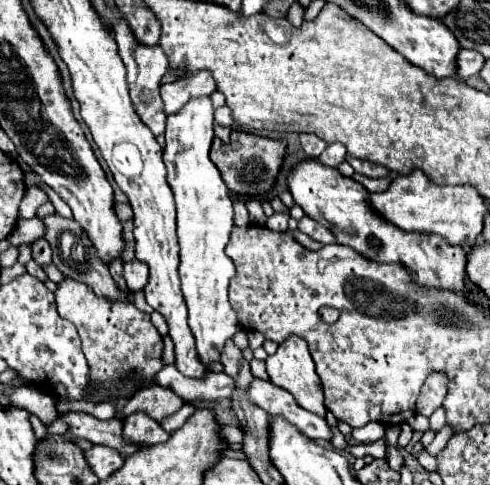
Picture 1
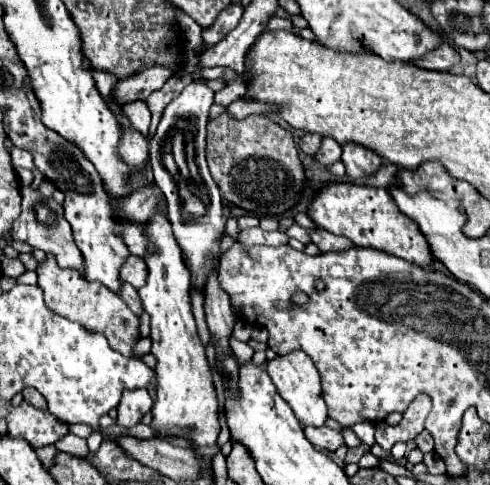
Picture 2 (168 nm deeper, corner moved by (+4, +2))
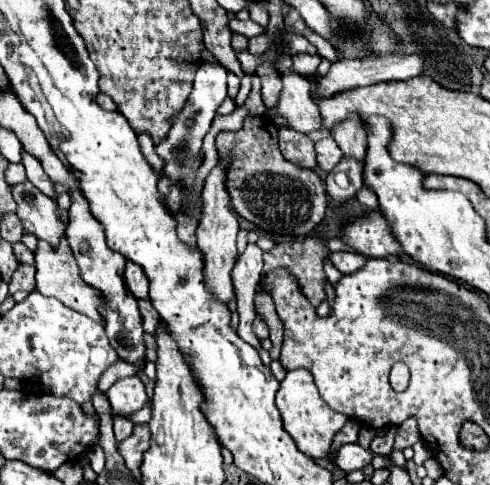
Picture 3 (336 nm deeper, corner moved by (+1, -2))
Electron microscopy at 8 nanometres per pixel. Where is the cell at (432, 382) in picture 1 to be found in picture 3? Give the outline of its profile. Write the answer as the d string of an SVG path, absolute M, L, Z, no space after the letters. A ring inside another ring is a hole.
M409 417L405 423L399 425L399 431L395 435L393 451L401 451L405 447L413 447L419 439L421 439L421 435L419 435L419 429L417 429L417 419Z

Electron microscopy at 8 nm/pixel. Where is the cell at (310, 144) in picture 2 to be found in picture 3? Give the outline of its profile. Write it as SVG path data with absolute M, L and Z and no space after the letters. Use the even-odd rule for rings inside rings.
M289 127L279 129L279 147L287 161L293 161L293 163L297 163L301 167L309 167L309 169L313 169L317 165L315 143L303 133L297 133Z

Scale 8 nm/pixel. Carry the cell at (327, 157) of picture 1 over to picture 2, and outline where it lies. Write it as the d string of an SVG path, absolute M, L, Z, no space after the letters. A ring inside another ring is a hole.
M322 137L322 145L316 153L316 161L330 167L332 163L340 161L340 155L342 155L340 143L336 143L336 139L332 139L332 137Z

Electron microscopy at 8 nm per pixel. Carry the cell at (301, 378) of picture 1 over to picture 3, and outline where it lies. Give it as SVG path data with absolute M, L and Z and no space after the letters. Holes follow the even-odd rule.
M307 369L287 371L287 375L281 381L279 391L277 391L277 407L283 415L283 425L289 431L289 435L295 439L297 447L313 459L321 459L321 457L329 455L329 447L333 443L335 433L347 423L347 417L343 413L333 411L321 399L321 395L315 387L315 379L313 379L311 371L307 371Z

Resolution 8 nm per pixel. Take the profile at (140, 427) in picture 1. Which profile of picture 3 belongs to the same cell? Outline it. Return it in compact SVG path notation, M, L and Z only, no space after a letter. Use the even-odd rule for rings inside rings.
M125 377L119 379L109 391L107 399L115 413L119 415L133 415L143 405L149 403L149 397L145 393L145 387L139 377Z

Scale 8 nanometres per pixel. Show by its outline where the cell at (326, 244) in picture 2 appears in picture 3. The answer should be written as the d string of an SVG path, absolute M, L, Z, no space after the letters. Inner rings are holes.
M337 251L337 253L331 253L329 259L331 259L331 263L333 263L343 275L357 271L357 269L363 267L365 261L367 261L363 255L359 255L359 253L349 253L349 251Z

